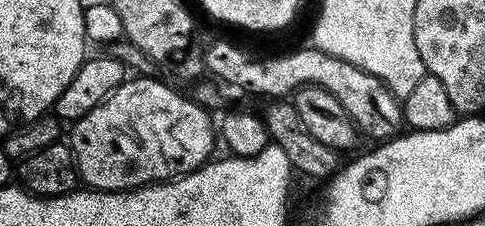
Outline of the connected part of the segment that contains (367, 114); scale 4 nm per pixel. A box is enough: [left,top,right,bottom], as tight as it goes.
[203,40,402,142]

